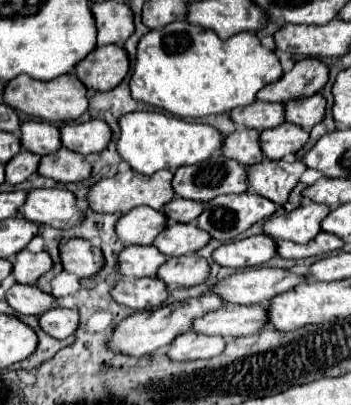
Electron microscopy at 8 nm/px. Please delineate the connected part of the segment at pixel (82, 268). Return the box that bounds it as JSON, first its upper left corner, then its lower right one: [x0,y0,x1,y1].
[58,239,104,277]

